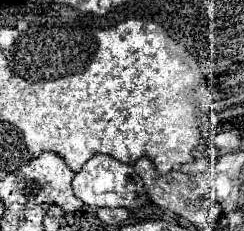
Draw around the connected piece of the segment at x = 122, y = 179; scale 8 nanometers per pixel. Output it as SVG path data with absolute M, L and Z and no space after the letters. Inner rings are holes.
M94 155L90 161L84 163L82 171L76 173L74 181L74 195L82 199L88 207L126 207L126 209L138 209L146 203L146 189L142 181L138 179L132 165L120 163L114 157L108 155Z

